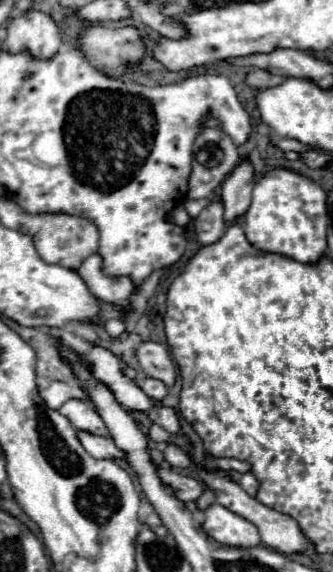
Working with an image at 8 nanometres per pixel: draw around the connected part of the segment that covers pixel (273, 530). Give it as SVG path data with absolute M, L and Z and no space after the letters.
M199 467L199 477L203 479L203 483L205 483L209 489L213 489L213 491L217 493L217 503L219 503L219 505L223 505L223 507L227 507L229 511L241 515L243 519L251 521L251 523L259 529L261 541L263 541L267 547L271 547L271 549L275 549L275 551L279 551L279 553L283 553L283 555L291 555L291 553L307 555L309 551L315 549L315 545L303 535L299 523L297 523L293 517L289 517L289 515L285 515L285 513L281 513L281 511L275 511L275 509L271 509L271 507L259 503L255 497L243 493L243 489L239 489L239 483L231 481L225 471L213 471L213 473L209 473L209 471L205 471L203 467Z

